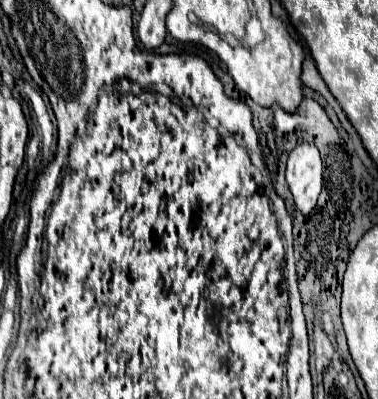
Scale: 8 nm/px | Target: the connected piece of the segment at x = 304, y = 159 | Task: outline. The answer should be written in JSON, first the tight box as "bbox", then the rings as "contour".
{"bbox":[287,143,323,215],"contour":[[[301,143],[289,153],[287,185],[297,209],[303,215],[309,215],[317,207],[323,189],[323,163],[315,145]]]}

